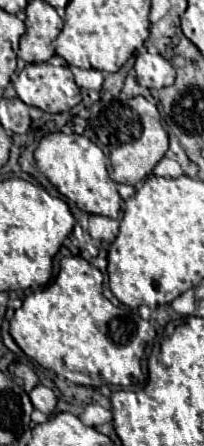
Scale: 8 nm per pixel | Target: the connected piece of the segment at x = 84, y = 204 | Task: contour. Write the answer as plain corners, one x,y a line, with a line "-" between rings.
68,125
59,130
59,133
49,133
41,139
39,147
35,149
35,163
39,171
57,187
61,195
71,199
81,211
93,215
105,215
111,219
119,219
121,211
121,197
117,193
117,183
107,173
107,157
103,151
83,135
77,133
61,133
73,131

